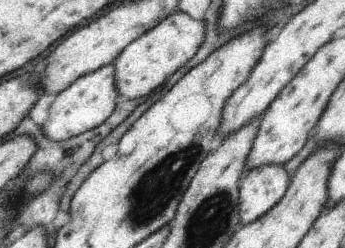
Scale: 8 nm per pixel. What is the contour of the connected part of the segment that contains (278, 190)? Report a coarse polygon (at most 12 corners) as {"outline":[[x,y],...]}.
{"outline":[[279,164],[246,171],[237,184],[239,223],[263,218],[290,177]]}

